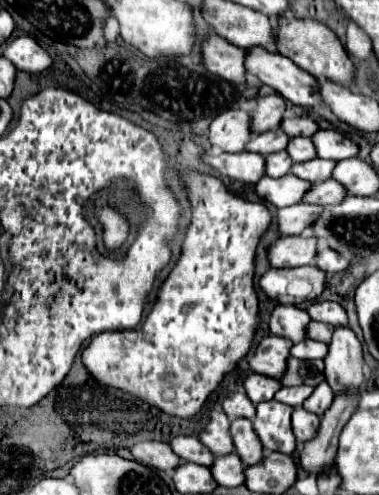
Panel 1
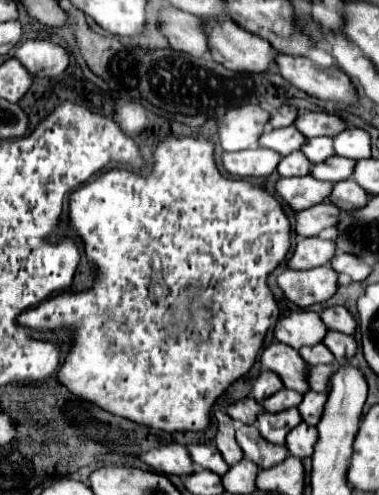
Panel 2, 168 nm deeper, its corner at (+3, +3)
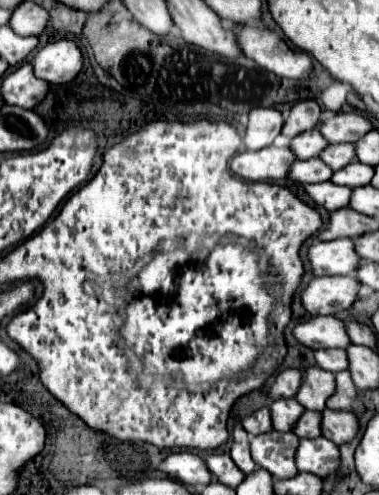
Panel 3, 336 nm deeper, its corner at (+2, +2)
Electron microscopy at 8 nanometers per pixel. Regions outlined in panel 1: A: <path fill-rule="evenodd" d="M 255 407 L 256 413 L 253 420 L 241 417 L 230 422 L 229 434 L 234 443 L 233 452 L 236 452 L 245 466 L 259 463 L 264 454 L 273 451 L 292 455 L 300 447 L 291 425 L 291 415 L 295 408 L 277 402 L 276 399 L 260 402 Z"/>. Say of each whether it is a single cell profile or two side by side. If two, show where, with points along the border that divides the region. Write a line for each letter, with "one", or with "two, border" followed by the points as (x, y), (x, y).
A: two, border (252, 420), (250, 422), (264, 453)

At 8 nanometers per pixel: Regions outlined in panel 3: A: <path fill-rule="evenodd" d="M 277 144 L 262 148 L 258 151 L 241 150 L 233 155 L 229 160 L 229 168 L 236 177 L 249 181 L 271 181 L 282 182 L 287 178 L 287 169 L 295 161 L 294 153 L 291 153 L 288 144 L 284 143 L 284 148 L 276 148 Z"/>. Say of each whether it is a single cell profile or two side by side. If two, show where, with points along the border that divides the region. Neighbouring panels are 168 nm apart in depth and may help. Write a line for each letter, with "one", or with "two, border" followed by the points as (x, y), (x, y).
A: one

